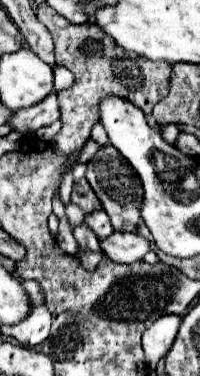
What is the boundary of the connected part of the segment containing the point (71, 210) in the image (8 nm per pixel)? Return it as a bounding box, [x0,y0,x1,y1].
[66,203,84,227]

